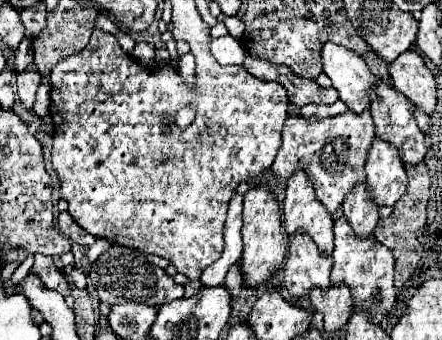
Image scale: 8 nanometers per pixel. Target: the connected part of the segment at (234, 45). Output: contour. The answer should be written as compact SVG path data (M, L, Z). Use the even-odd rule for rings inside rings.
M231 35L212 38L210 47L212 47L212 55L220 65L240 65L246 53L239 40Z

